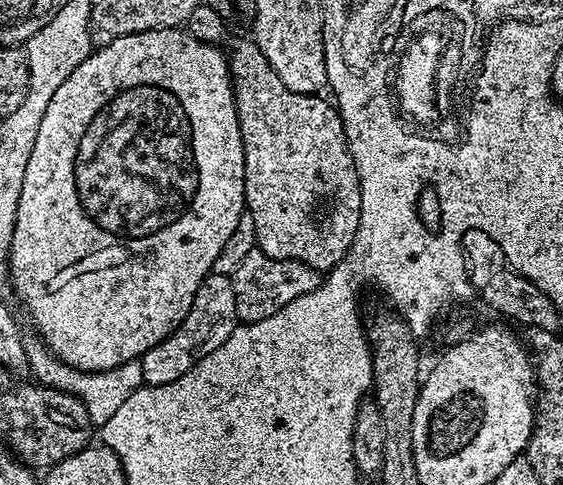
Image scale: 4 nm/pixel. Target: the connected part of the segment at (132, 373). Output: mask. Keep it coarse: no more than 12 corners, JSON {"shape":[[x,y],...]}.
{"shape":[[39,332],[20,337],[31,377],[110,422],[145,387],[139,360],[101,372],[66,366]]}

